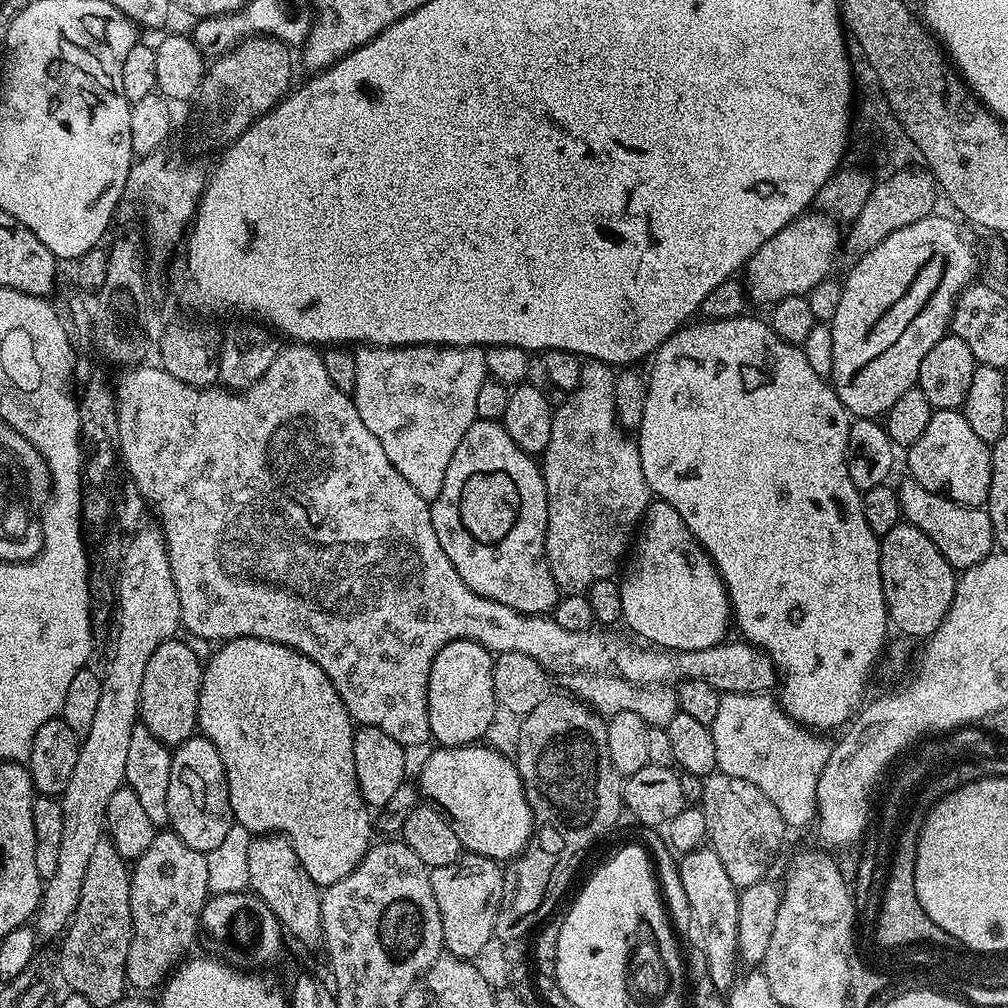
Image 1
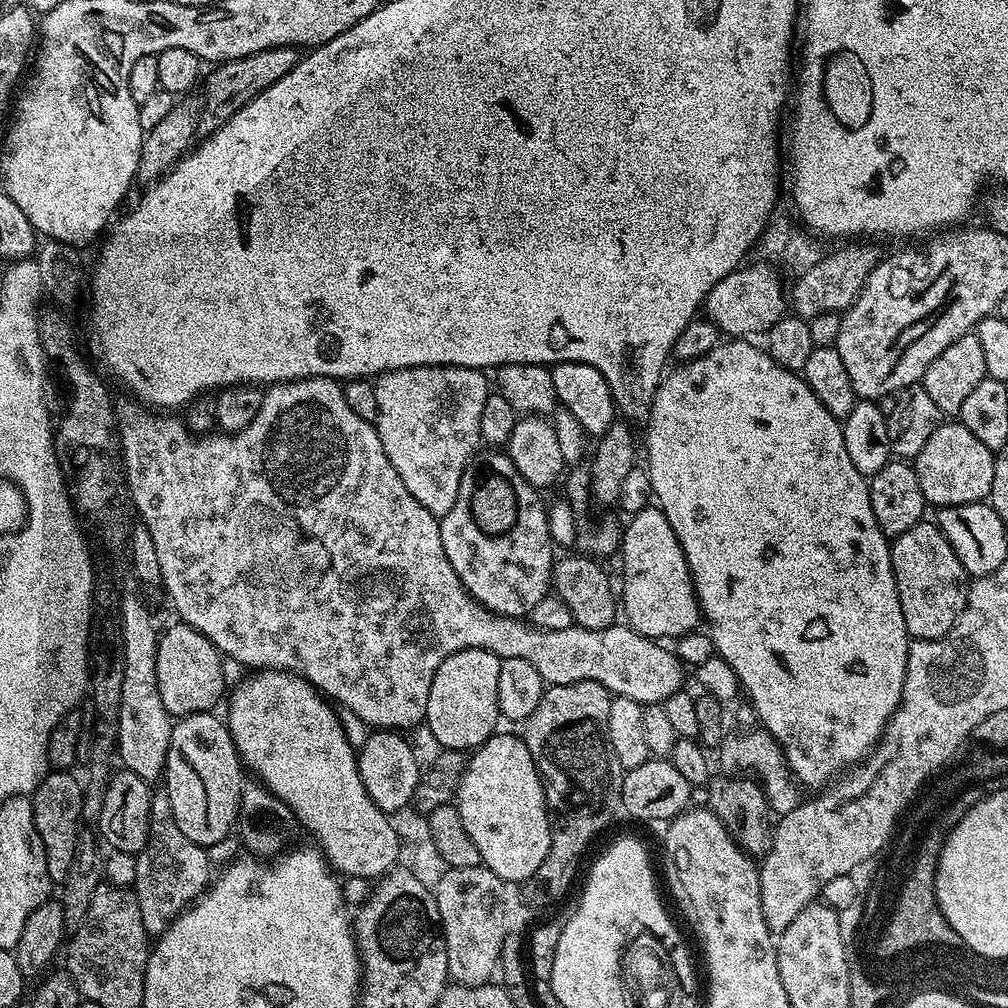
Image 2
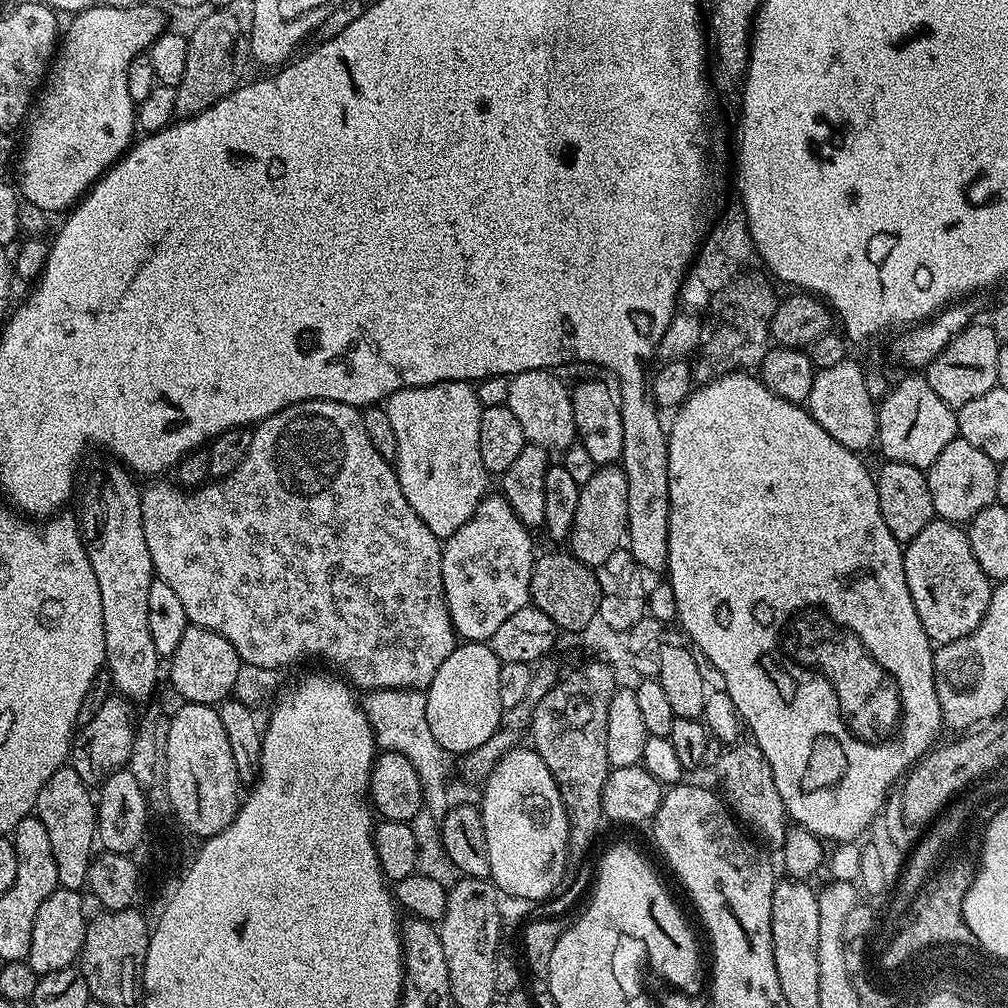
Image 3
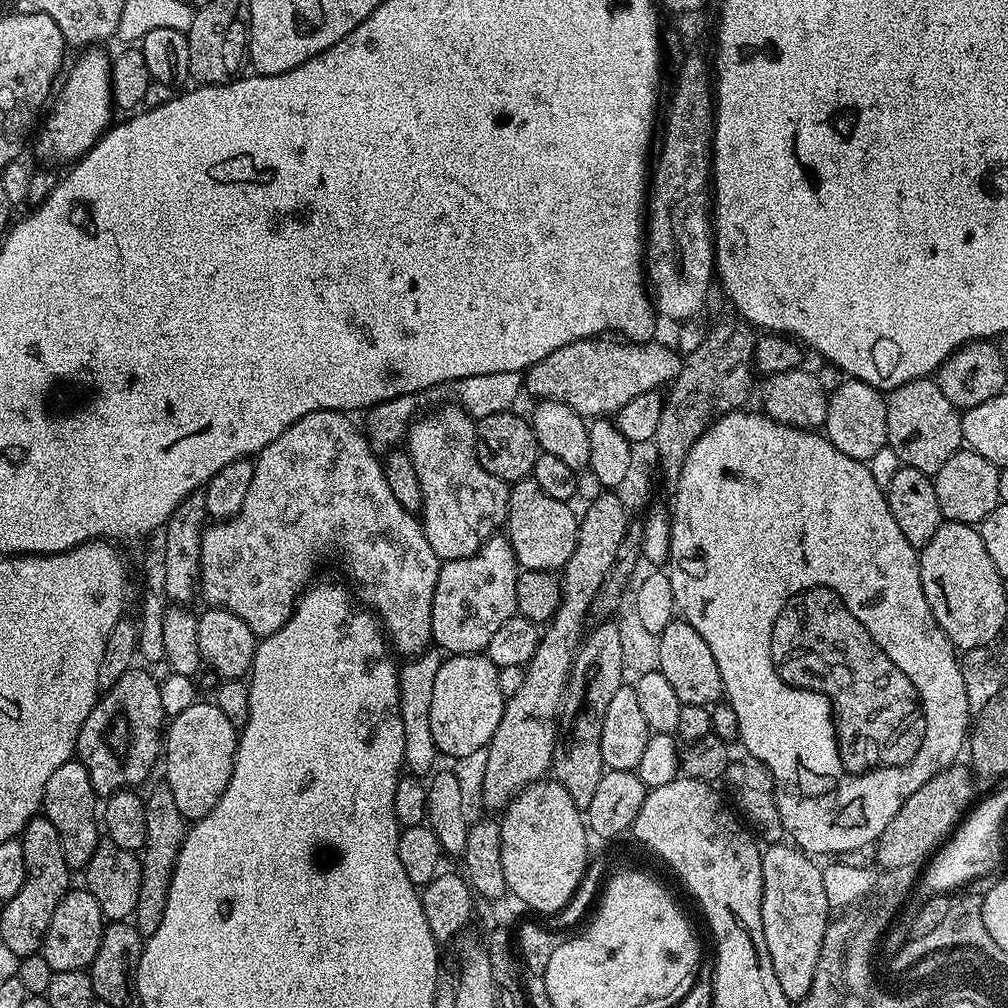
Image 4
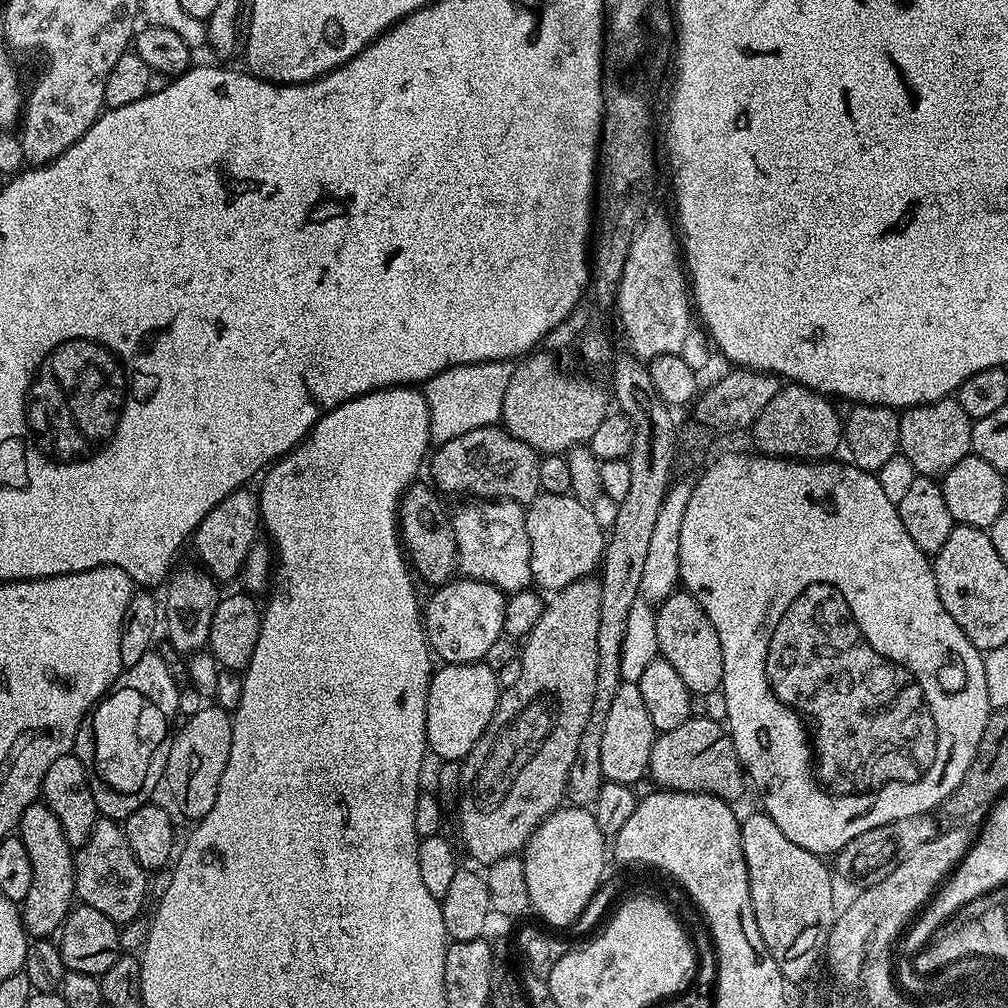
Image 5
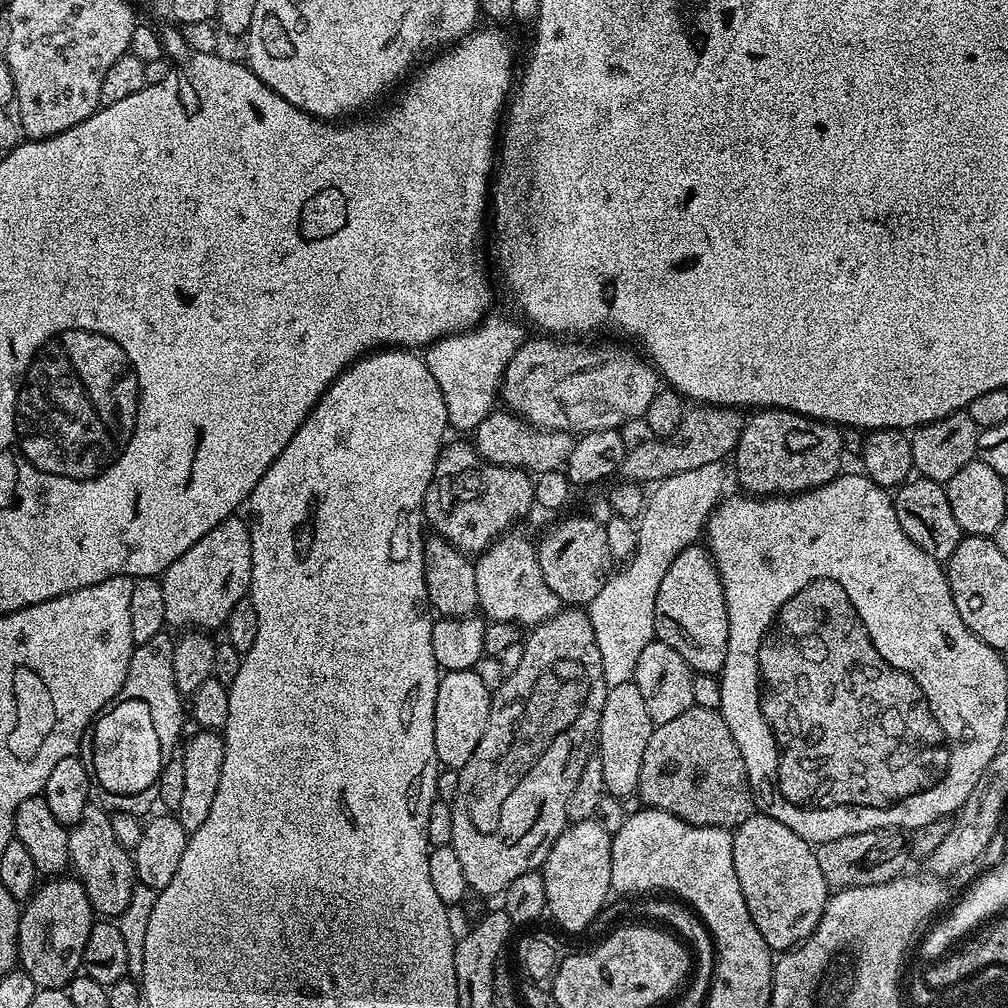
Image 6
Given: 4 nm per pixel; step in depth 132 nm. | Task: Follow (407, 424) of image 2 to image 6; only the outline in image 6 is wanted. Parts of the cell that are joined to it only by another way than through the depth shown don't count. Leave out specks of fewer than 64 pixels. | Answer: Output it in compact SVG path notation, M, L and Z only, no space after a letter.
M512 530L492 541L487 550L475 557L478 608L489 621L501 620L517 626L535 626L560 611L562 601L554 594L554 590L550 590L550 586L546 586L536 550L537 545L533 541L531 544L526 537Z

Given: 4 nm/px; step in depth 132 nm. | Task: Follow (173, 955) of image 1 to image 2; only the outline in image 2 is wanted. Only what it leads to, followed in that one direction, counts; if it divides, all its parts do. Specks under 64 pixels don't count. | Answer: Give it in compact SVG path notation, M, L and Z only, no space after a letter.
M156 790L152 793L148 841L141 852L135 853L135 858L134 891L138 898L138 910L142 910L142 926L146 926L149 937L159 938L168 925L204 893L214 876L214 864L205 845L190 842L190 838L178 830L167 791Z

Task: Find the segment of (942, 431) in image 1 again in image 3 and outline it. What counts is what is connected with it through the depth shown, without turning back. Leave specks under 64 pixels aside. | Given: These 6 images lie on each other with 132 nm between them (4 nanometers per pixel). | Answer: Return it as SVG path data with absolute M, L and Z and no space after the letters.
M959 438L952 440L926 470L936 516L952 524L963 525L973 520L982 509L996 503L997 467L997 461L986 458L986 454L970 446L970 442Z

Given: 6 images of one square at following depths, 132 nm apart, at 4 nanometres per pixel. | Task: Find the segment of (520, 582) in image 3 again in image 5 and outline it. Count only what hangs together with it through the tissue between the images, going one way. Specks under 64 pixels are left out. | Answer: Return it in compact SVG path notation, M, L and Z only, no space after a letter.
M453 578L439 585L422 608L428 647L444 664L474 664L483 661L486 650L502 638L505 593L481 580Z

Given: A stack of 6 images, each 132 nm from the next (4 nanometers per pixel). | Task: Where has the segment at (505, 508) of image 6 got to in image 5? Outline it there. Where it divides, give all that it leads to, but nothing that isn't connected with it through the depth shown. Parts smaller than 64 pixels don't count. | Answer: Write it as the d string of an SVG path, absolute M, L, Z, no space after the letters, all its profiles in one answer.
M486 425L458 434L452 441L439 445L435 452L430 460L430 468L432 464L432 472L440 483L438 488L441 493L465 492L468 498L516 500L525 506L541 493L541 453L535 452L526 442L514 438L503 426Z

